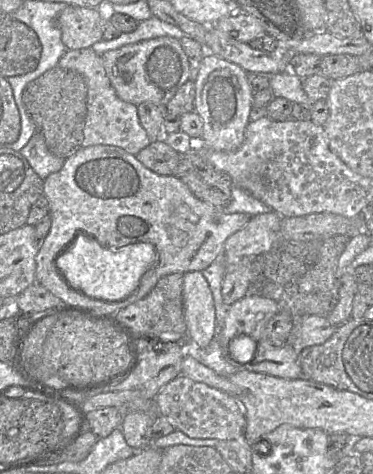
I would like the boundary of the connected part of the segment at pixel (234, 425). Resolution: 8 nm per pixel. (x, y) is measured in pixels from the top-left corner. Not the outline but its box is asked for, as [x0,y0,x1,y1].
[155,376,246,440]

